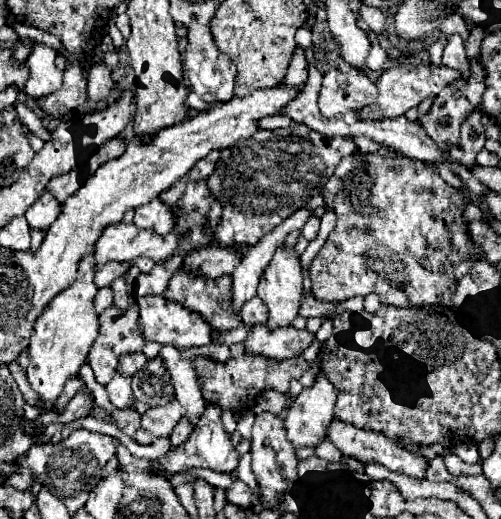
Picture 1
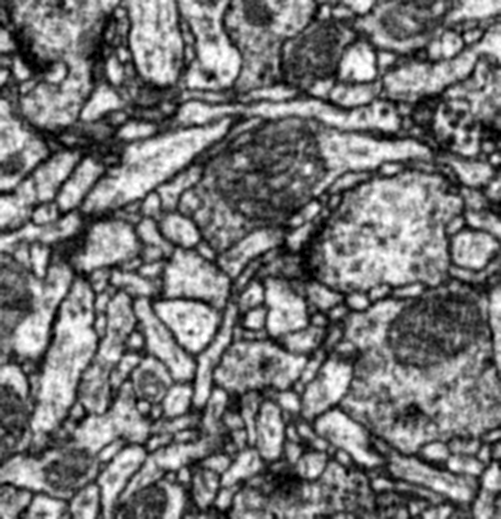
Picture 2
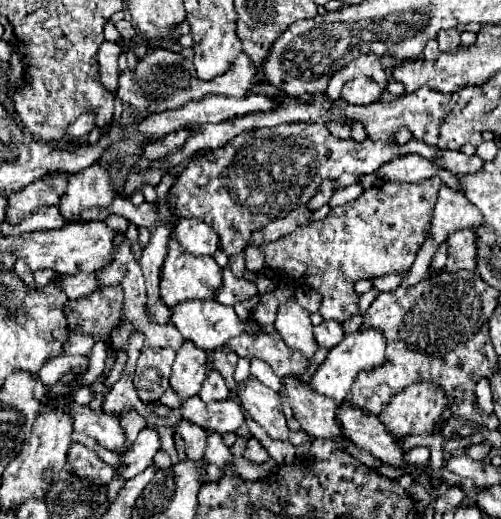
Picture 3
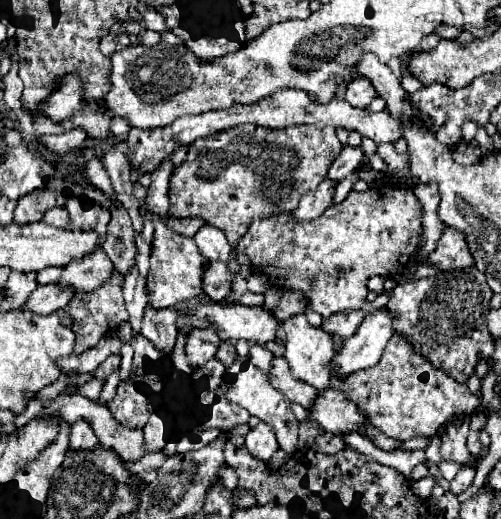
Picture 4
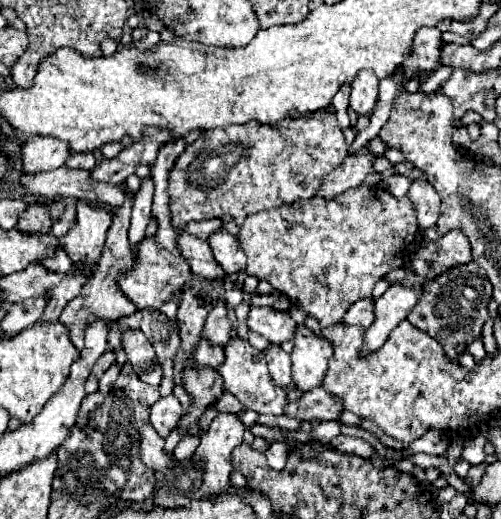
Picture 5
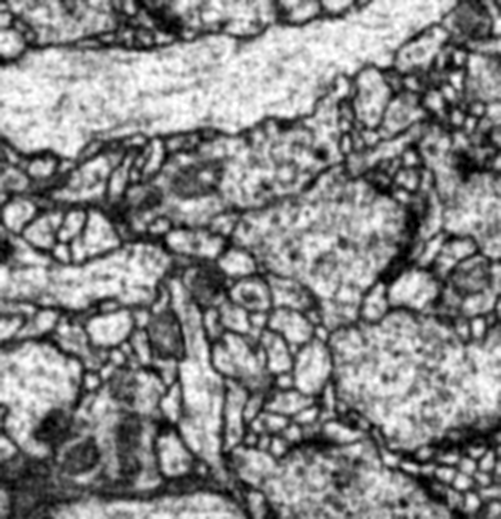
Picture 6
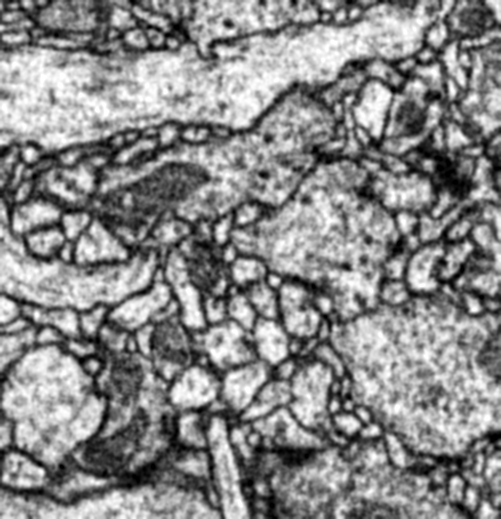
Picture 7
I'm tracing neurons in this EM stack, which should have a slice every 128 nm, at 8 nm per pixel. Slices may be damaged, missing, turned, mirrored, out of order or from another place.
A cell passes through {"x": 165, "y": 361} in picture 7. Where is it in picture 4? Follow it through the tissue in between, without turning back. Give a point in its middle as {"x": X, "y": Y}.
{"x": 160, "y": 326}

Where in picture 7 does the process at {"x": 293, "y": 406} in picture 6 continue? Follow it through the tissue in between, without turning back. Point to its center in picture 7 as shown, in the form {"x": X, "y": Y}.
{"x": 276, "y": 393}

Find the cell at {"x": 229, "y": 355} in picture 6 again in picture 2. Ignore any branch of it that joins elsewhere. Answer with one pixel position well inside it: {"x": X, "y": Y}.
{"x": 270, "y": 427}

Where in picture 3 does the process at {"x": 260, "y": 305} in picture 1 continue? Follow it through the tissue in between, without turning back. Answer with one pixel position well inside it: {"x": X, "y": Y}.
{"x": 235, "y": 289}

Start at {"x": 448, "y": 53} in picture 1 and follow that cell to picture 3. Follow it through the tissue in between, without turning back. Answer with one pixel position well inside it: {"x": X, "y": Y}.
{"x": 450, "y": 40}

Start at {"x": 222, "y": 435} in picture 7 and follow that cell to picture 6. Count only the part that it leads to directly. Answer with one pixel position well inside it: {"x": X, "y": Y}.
{"x": 203, "y": 389}

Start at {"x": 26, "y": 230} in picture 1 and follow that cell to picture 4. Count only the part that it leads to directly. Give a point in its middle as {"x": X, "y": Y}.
{"x": 20, "y": 286}

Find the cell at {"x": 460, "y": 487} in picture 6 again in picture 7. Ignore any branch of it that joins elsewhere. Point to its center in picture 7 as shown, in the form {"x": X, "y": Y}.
{"x": 487, "y": 515}

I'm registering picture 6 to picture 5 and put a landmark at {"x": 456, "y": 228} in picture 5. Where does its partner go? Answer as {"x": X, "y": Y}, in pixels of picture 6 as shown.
{"x": 456, "y": 228}

